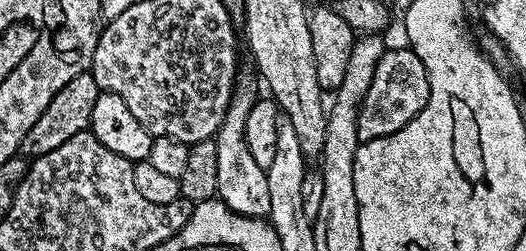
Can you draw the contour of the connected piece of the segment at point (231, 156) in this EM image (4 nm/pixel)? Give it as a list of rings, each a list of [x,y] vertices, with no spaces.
[[[242,73],[235,79],[234,92],[228,101],[226,116],[216,136],[216,185],[217,198],[221,199],[228,209],[232,209],[237,215],[250,215],[253,219],[261,219],[269,216],[270,202],[266,169],[256,165],[256,157],[252,157],[246,140],[248,113],[252,113],[252,105],[260,98],[260,91],[254,88],[255,76],[251,75]]]

